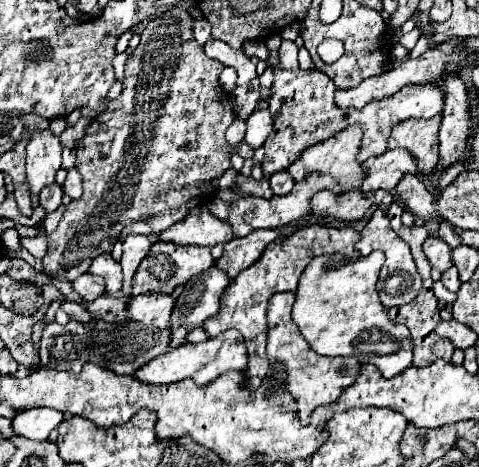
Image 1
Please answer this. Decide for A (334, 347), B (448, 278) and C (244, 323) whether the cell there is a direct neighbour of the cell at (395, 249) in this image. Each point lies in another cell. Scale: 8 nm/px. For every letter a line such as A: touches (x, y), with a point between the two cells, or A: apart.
A: touches (378, 273)
B: apart
C: touches (356, 243)

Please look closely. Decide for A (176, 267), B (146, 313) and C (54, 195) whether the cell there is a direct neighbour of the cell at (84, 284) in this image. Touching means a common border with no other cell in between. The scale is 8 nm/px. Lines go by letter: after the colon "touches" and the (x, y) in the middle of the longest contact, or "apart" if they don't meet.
A: apart
B: apart
C: apart

